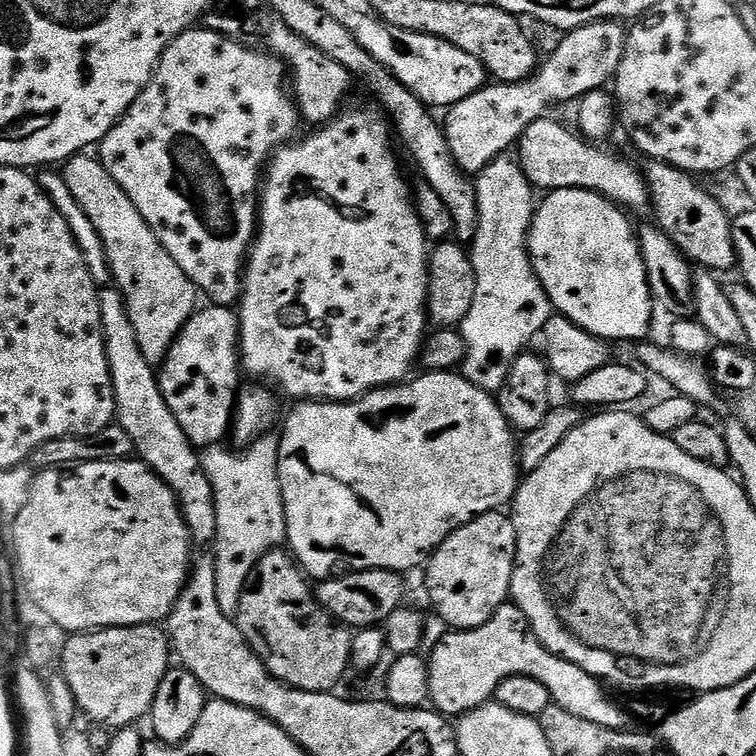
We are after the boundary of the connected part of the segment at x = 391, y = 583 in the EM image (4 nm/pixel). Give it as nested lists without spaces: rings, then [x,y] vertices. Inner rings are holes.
[[[374,568],[371,572],[350,572],[334,576],[331,580],[319,581],[314,591],[321,606],[349,629],[375,628],[383,625],[390,614],[394,614],[394,610],[405,603],[404,579],[401,573]]]

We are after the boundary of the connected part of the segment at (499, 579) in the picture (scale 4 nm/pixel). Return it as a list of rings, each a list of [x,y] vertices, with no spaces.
[[[497,510],[466,522],[439,544],[427,559],[427,568],[433,613],[452,630],[481,628],[506,603],[512,590],[516,531],[511,515]]]

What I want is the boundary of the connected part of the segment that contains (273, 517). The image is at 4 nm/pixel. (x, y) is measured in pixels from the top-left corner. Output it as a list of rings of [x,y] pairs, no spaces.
[[[268,433],[241,452],[230,451],[225,446],[219,444],[203,449],[200,465],[214,490],[218,514],[214,541],[218,606],[222,606],[226,615],[235,617],[244,593],[244,583],[265,554],[277,551],[287,541],[288,523],[278,474],[279,433]]]

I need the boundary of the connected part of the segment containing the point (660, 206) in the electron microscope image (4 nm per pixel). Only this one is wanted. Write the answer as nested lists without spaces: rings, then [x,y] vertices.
[[[648,160],[643,165],[642,171],[645,180],[648,181],[648,194],[650,197],[651,211],[656,211],[655,223],[670,237],[685,257],[693,265],[707,270],[713,274],[725,274],[737,267],[736,246],[732,237],[733,217],[728,215],[726,209],[722,207],[719,200],[712,192],[708,193],[702,185],[699,184],[695,175],[683,172],[681,168],[675,168],[669,164],[664,164],[661,160]]]

